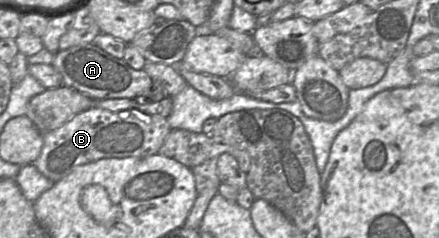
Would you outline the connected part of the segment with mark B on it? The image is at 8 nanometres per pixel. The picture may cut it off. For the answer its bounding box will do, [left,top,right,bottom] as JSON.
[33,107,171,183]

